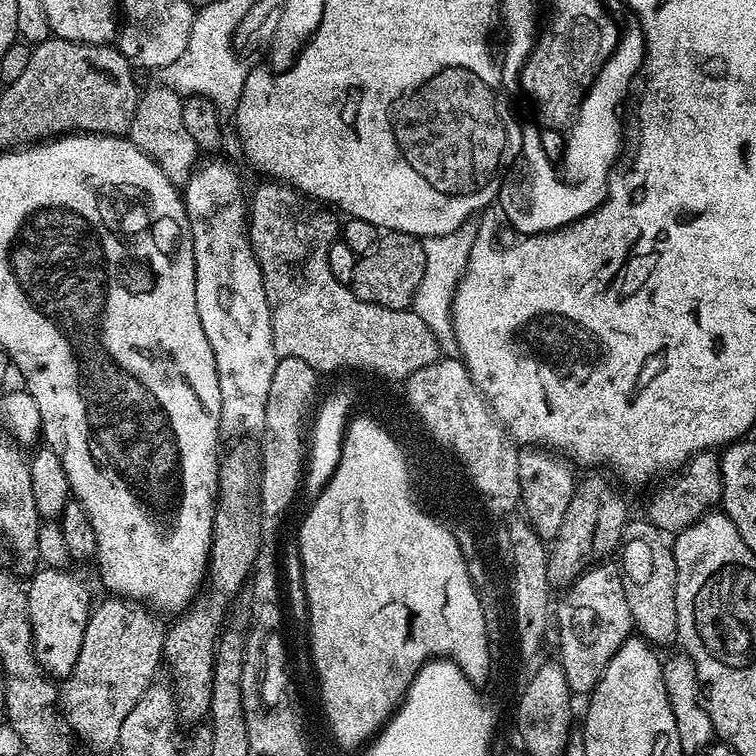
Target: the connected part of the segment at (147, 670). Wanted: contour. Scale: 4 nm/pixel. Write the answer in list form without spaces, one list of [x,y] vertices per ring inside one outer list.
[[[123,598],[108,599],[112,600],[91,609],[78,662],[63,681],[64,688],[62,684],[62,711],[73,733],[85,745],[115,749],[126,714],[134,710],[145,690],[153,687],[156,667],[162,664],[165,629],[156,628],[147,607]]]

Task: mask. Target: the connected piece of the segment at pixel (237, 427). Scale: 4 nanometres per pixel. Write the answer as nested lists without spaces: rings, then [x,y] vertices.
[[[203,164],[193,171],[188,177],[188,183],[182,188],[194,242],[198,318],[202,322],[202,330],[206,330],[206,342],[210,342],[210,350],[214,350],[216,355],[218,390],[222,394],[221,433],[225,437],[244,436],[248,428],[255,424],[257,427],[266,418],[266,398],[270,394],[270,378],[274,378],[278,357],[274,350],[272,319],[262,282],[262,270],[248,238],[250,208],[246,203],[246,192],[244,196],[244,188],[240,185],[240,176],[228,164]]]

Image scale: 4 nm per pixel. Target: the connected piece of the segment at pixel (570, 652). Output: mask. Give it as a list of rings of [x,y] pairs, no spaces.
[[[604,562],[593,566],[569,584],[564,596],[554,608],[554,628],[560,631],[560,656],[558,662],[564,668],[566,682],[573,693],[591,693],[602,678],[610,658],[633,635],[632,615],[626,602],[624,578],[619,567]]]

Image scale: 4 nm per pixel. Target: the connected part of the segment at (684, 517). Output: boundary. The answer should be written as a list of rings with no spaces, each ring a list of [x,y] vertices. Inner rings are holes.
[[[712,450],[699,452],[668,482],[669,484],[660,489],[649,502],[646,519],[661,532],[675,534],[694,526],[694,522],[701,520],[702,517],[708,515],[710,510],[715,509],[721,503],[724,495],[724,483],[720,469],[720,456]]]

